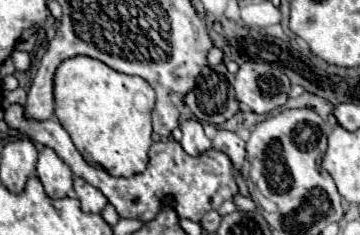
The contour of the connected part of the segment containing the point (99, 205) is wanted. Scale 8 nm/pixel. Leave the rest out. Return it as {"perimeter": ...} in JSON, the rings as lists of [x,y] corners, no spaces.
{"perimeter":[[[75,177],[73,179],[73,189],[81,201],[81,209],[85,213],[99,213],[105,209],[107,205],[107,197],[103,193],[99,193],[99,189],[95,189],[93,185],[87,185],[87,181]]]}

